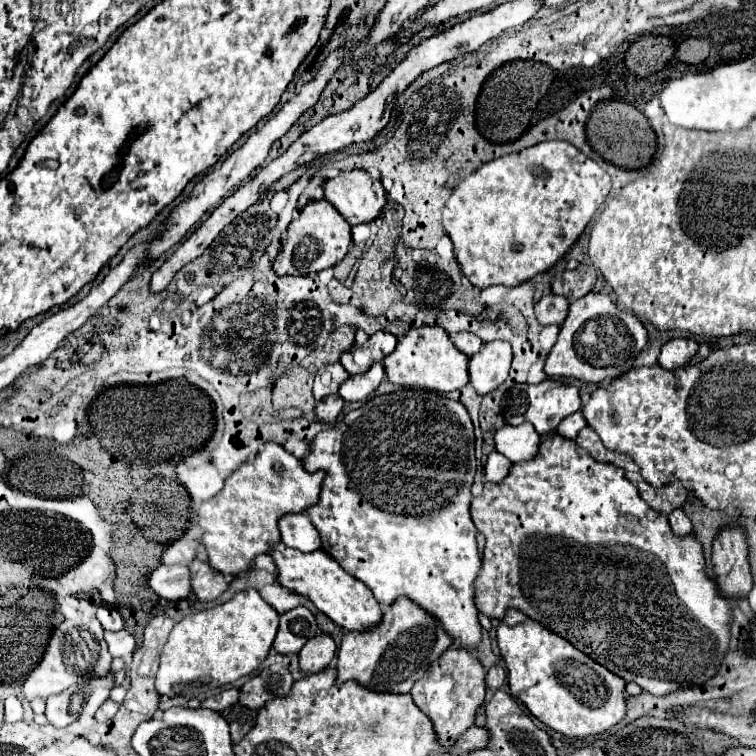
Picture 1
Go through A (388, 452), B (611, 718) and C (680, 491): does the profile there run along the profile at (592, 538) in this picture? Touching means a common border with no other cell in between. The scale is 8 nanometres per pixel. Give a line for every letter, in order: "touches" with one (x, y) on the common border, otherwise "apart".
A: touches (475, 583)
B: touches (565, 640)
C: touches (643, 497)

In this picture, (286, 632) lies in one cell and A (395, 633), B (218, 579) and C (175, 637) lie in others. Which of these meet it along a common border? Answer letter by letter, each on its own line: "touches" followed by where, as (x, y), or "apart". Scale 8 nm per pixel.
A: apart
B: apart
C: touches (276, 632)

